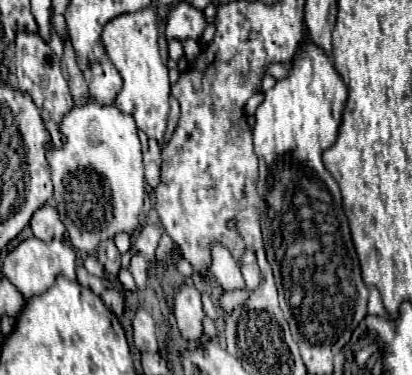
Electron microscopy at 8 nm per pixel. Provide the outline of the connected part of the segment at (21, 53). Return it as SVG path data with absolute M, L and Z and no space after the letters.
M20 32L16 36L16 78L18 78L18 88L32 94L34 102L40 104L42 116L44 116L46 126L52 136L52 144L56 148L62 148L64 136L60 136L58 126L60 126L62 118L72 110L74 100L68 90L68 82L64 80L64 76L60 72L60 58L52 52L52 48L48 44L44 44L44 40L40 40L40 36L26 34L26 32Z

